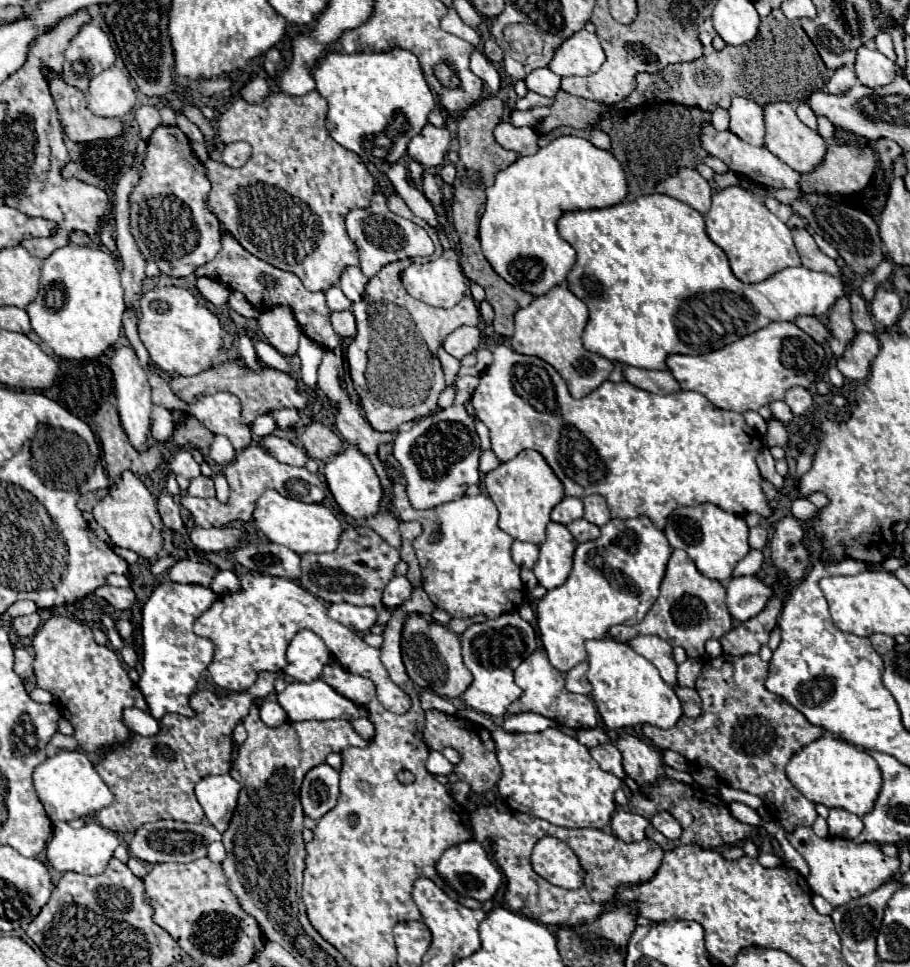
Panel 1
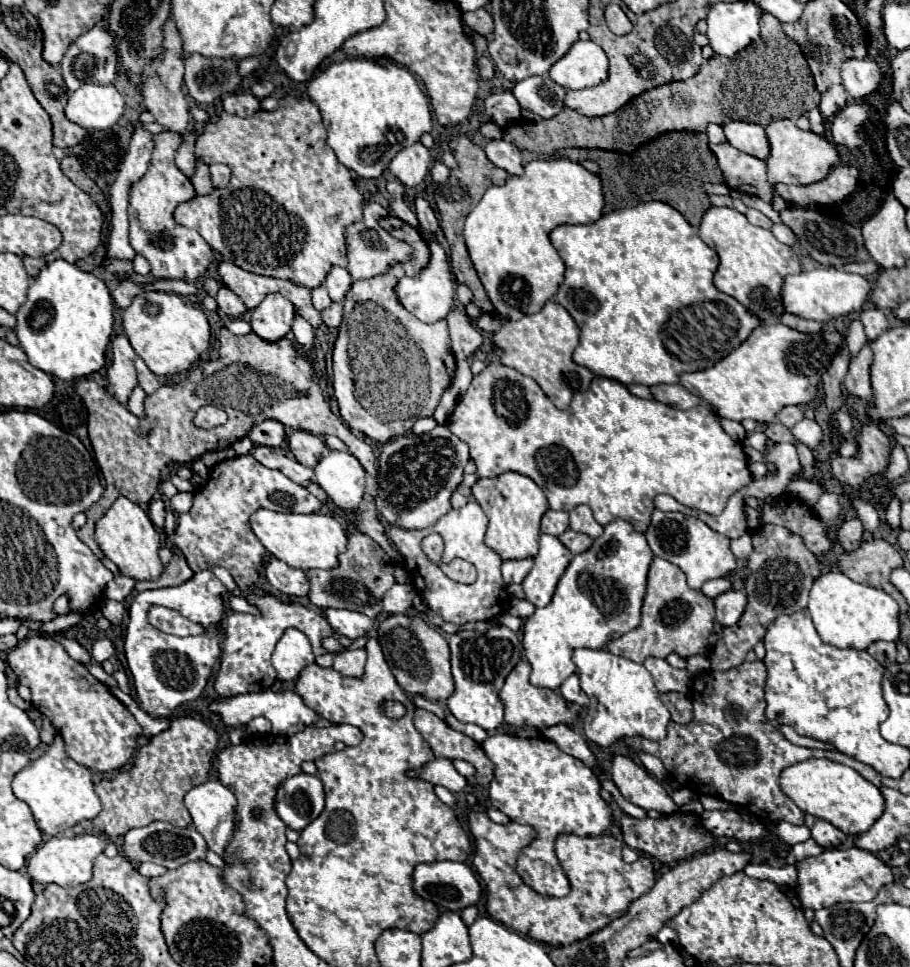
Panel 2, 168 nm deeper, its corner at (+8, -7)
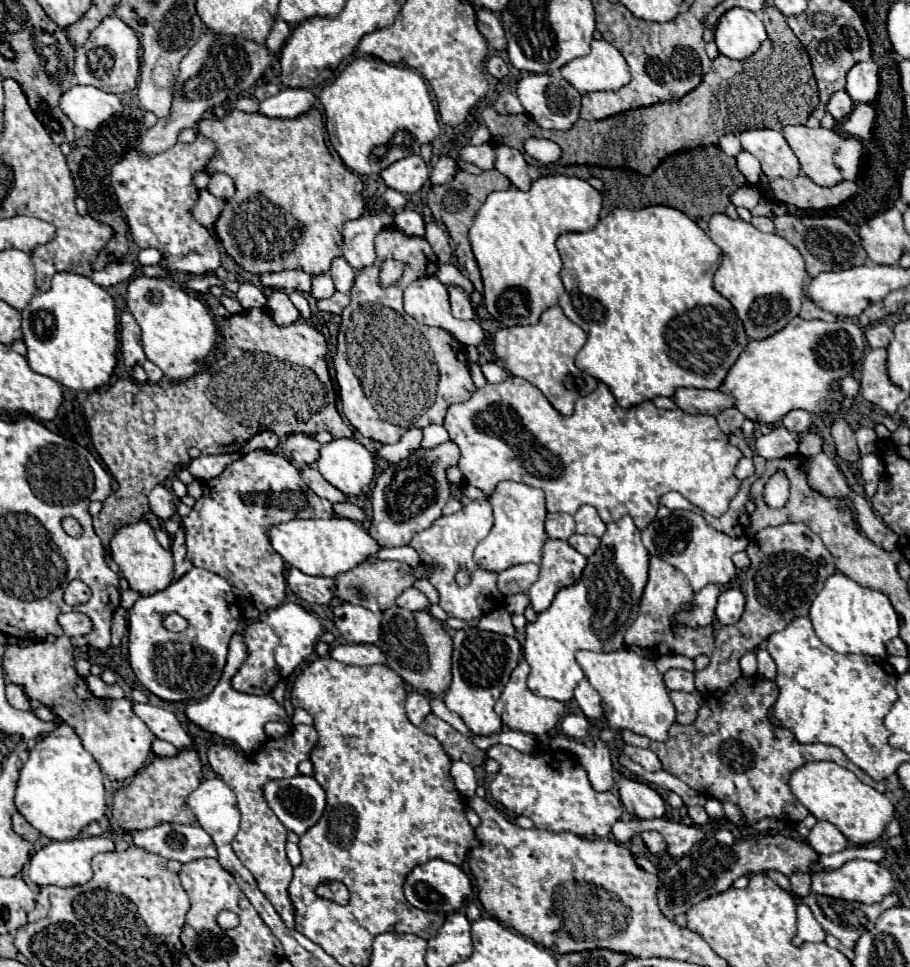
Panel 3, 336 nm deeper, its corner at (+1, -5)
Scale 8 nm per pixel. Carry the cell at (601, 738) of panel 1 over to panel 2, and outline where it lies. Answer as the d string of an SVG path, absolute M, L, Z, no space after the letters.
M613 757L611 779L621 789L625 799L643 809L653 809L659 813L673 813L677 809L667 789L631 757Z

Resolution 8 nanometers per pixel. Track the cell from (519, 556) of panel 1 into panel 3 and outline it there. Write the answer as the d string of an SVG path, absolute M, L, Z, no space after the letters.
M536 563L514 565L514 567L498 573L498 589L500 589L500 593L504 593L504 597L516 595L516 593L526 593L530 589L530 585L534 585L538 575L540 575L540 567Z

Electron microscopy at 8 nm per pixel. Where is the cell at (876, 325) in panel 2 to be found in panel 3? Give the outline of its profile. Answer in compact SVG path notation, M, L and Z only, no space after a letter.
M874 323L866 329L866 341L872 349L888 347L888 343L892 341L892 329L886 323Z

